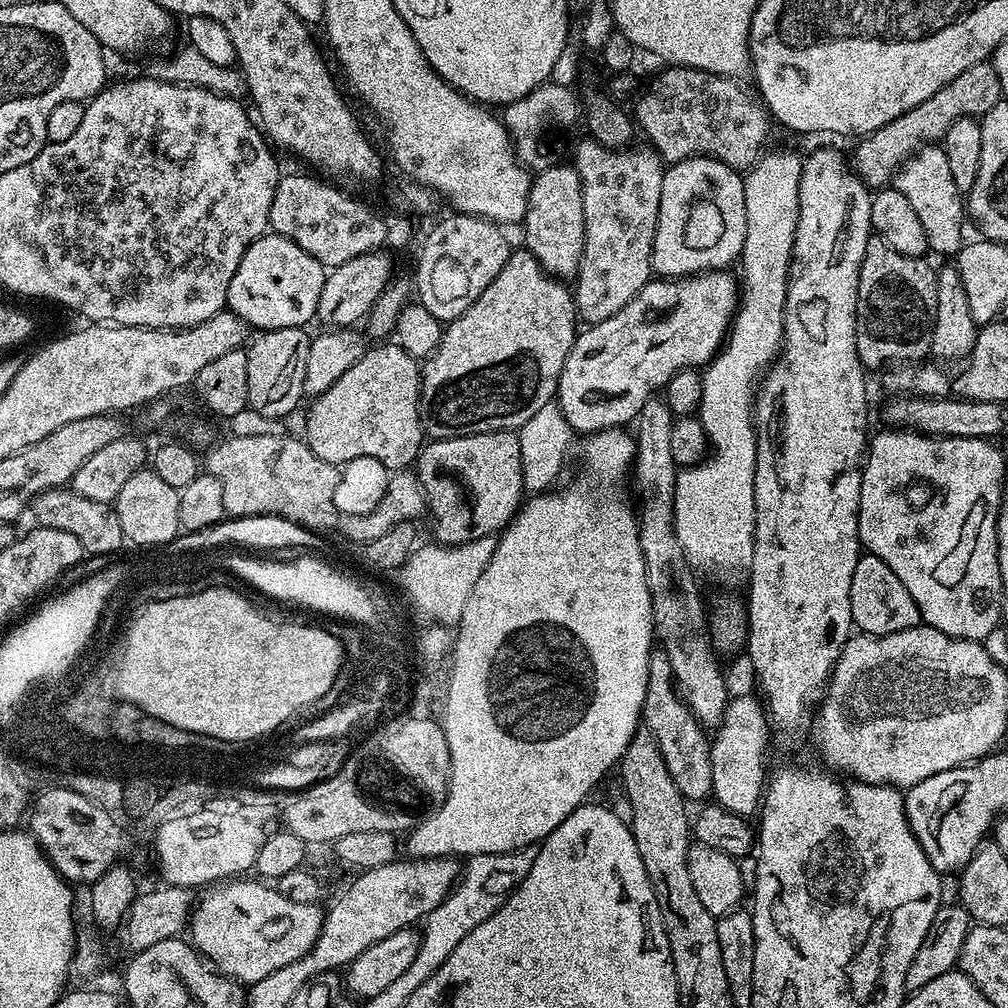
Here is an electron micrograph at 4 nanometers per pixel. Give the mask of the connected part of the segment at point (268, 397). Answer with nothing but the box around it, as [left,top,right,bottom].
[246,328,310,416]

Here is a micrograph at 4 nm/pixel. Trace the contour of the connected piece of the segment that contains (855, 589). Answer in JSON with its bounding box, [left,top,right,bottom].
[850,554,921,636]

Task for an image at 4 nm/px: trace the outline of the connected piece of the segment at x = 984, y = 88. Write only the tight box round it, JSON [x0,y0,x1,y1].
[850,62,1001,190]

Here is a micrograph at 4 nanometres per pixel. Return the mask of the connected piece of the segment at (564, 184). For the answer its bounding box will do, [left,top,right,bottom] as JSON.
[522,162,584,282]

